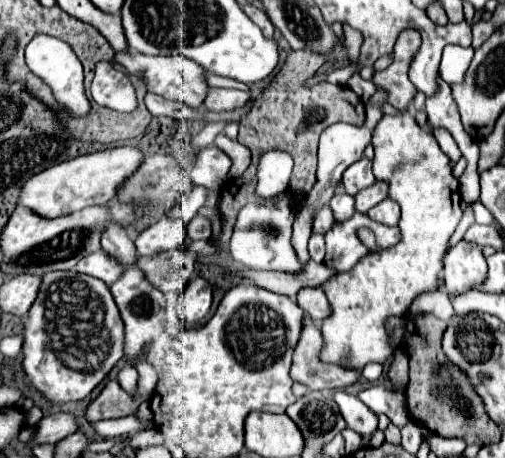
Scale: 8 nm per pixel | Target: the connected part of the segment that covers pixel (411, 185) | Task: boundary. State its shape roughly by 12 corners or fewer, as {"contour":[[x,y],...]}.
{"contour":[[408,109],[374,127],[402,239],[322,285],[320,359],[394,355],[384,323],[436,291],[458,177]]}

